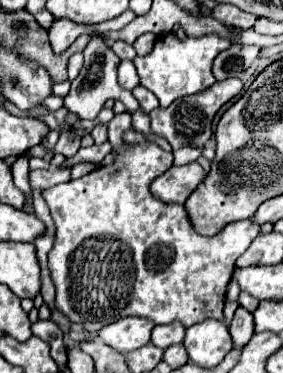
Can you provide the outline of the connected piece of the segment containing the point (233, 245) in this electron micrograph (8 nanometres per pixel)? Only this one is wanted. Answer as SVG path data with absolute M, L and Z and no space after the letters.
M135 130L125 134L125 142L129 146L115 150L117 158L111 166L99 166L83 178L43 190L43 198L57 226L55 244L49 252L49 270L57 288L55 308L89 334L95 334L103 326L127 316L147 318L155 324L171 324L179 320L185 328L205 318L217 318L223 322L225 292L231 280L231 268L251 246L259 234L259 226L251 220L239 220L227 224L215 236L197 234L191 228L187 212L181 204L163 204L149 192L151 180L171 168L173 154L161 150L153 142L147 142Z

